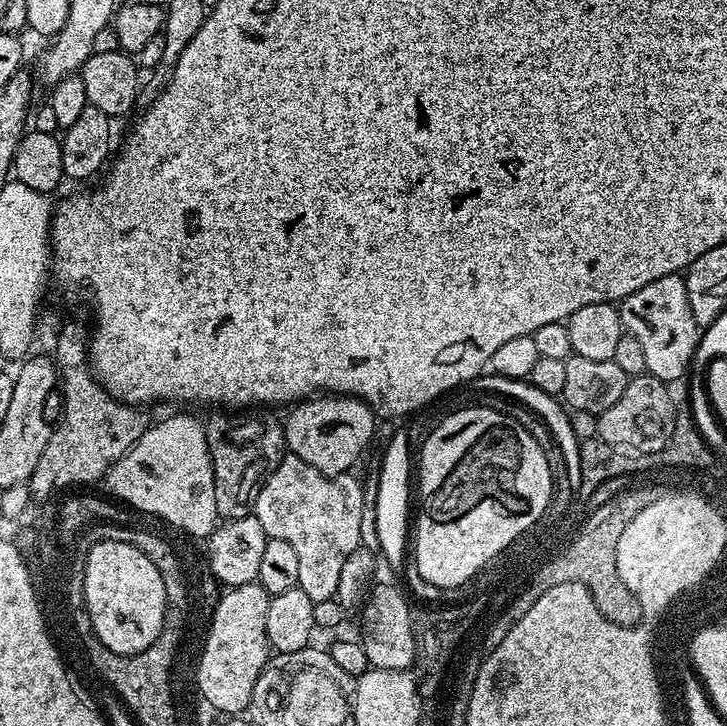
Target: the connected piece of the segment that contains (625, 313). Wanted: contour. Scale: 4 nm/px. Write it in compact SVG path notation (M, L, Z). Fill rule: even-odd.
M677 274L658 278L642 290L634 290L625 300L619 301L620 321L627 335L638 338L646 357L647 375L662 381L684 380L687 370L694 364L696 347L700 344L701 325L690 310L690 298L686 294L684 276Z

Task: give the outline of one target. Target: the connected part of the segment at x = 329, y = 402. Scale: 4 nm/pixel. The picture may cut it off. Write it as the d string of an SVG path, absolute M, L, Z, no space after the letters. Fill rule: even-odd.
M317 394L300 401L283 421L287 451L302 458L327 476L345 475L368 448L376 432L378 417L365 400L339 394Z

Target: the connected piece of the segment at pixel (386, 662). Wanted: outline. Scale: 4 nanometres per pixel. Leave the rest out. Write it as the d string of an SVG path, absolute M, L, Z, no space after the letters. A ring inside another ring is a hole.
M375 583L361 607L359 639L371 667L409 671L416 660L416 639L412 628L412 606L401 590L392 584Z

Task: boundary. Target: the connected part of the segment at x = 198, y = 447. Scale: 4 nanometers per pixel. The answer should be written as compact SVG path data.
M168 416L161 424L153 423L138 438L136 445L108 469L106 484L112 487L111 495L117 501L125 500L140 512L149 512L192 536L207 538L212 535L218 524L216 503L214 502L214 470L210 450L206 442L204 424L192 416Z

